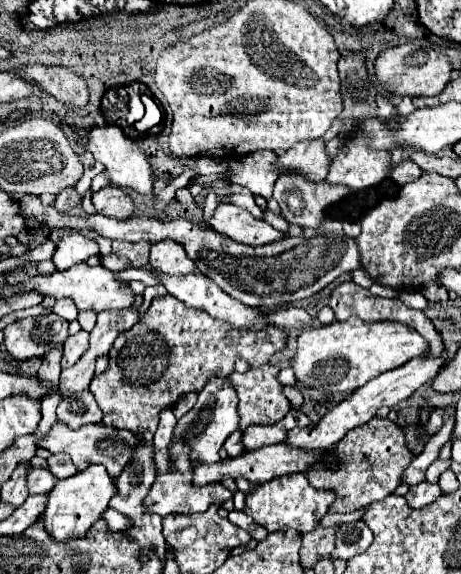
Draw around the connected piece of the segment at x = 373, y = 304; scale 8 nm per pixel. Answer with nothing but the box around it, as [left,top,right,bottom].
[329,281,445,357]

